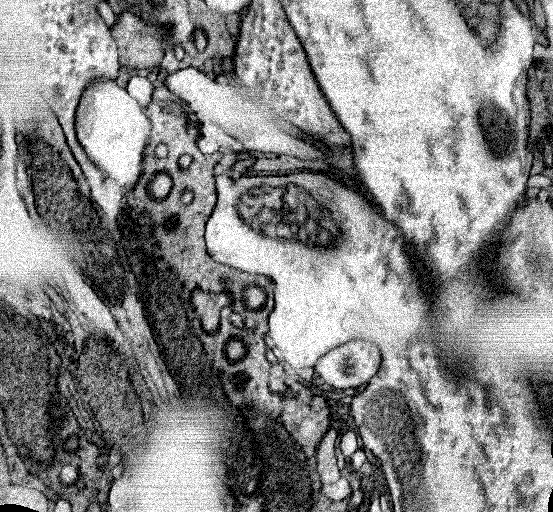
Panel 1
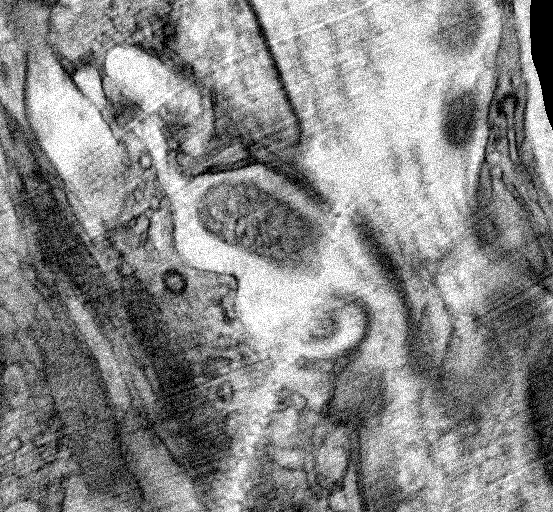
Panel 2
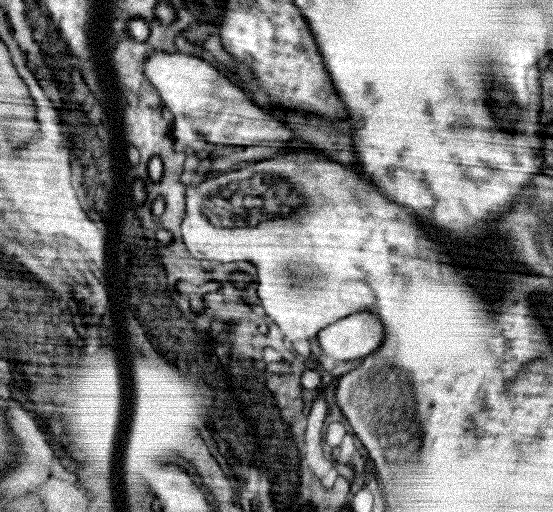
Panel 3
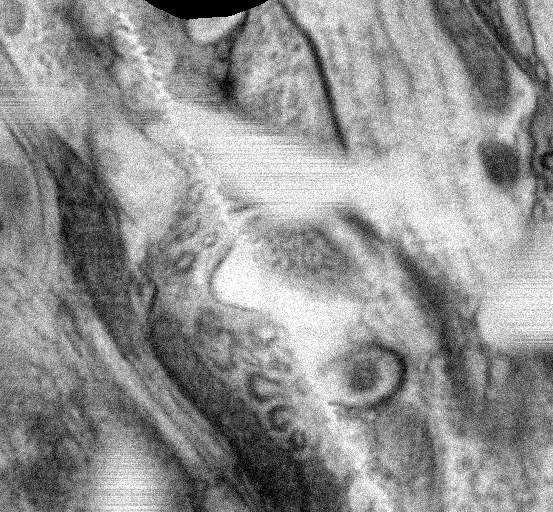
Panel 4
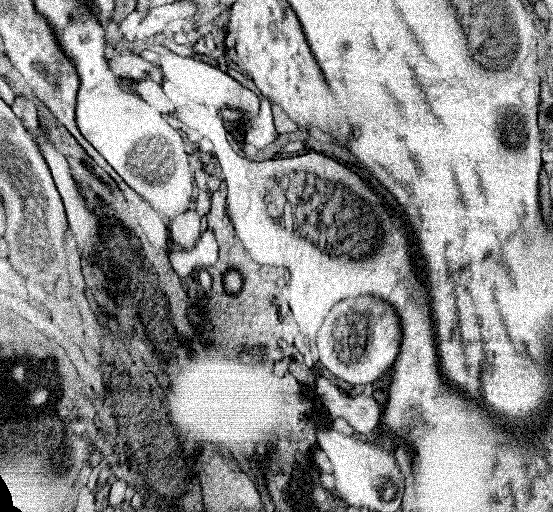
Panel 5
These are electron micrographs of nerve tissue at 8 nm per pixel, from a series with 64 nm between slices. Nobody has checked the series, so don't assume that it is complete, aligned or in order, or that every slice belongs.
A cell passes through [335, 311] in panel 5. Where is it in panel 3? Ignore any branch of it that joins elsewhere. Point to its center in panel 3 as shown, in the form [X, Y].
[357, 336]

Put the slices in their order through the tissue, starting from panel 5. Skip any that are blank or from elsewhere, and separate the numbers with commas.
5, 2, 4, 1, 3

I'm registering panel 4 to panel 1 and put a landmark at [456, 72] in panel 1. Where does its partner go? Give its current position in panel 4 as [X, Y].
[460, 106]

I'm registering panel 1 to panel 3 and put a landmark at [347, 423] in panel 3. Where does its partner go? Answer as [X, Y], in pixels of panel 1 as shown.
[356, 437]

